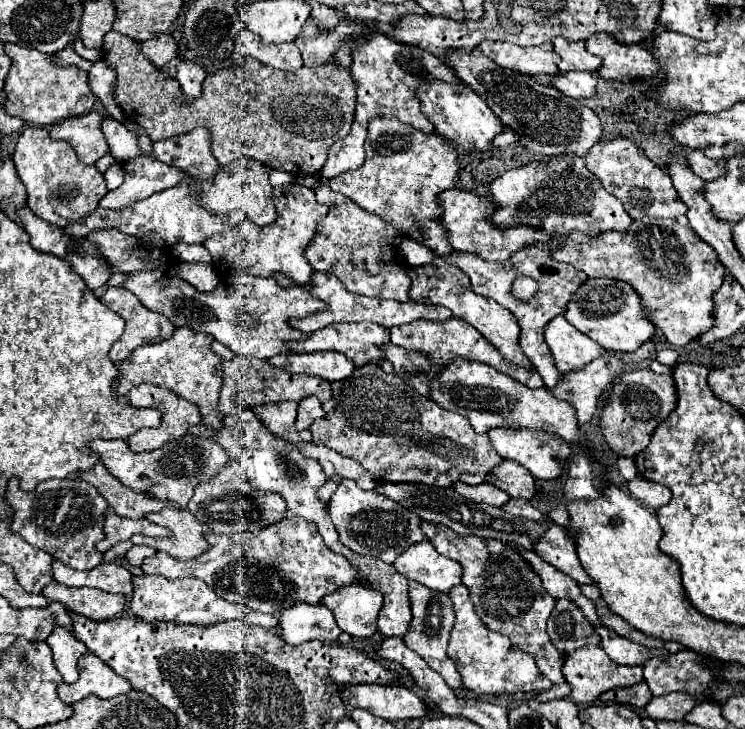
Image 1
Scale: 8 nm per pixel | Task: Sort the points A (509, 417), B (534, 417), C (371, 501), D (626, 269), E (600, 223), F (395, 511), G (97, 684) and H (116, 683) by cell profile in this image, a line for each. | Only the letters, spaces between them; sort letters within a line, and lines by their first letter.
A B
C F
D
E
G H

